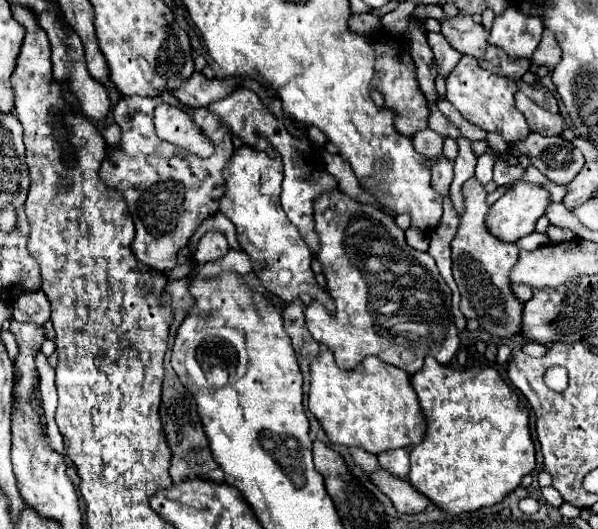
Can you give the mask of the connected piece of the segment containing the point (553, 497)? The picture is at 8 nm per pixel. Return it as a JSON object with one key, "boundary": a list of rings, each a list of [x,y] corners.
{"boundary":[[[552,486],[542,488],[541,492],[546,502],[552,507],[558,508],[564,502],[560,493]]]}

